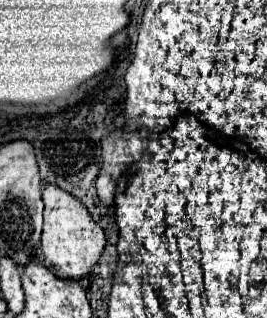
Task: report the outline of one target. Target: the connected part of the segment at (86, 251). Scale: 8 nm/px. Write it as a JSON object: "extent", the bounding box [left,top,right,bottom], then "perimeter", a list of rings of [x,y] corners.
{"extent":[42,185,106,281],"perimeter":[[[46,185],[44,193],[44,231],[42,231],[42,253],[44,265],[58,275],[60,279],[78,281],[90,275],[90,269],[100,261],[100,255],[106,245],[102,227],[90,217],[88,209],[66,191]]]}

